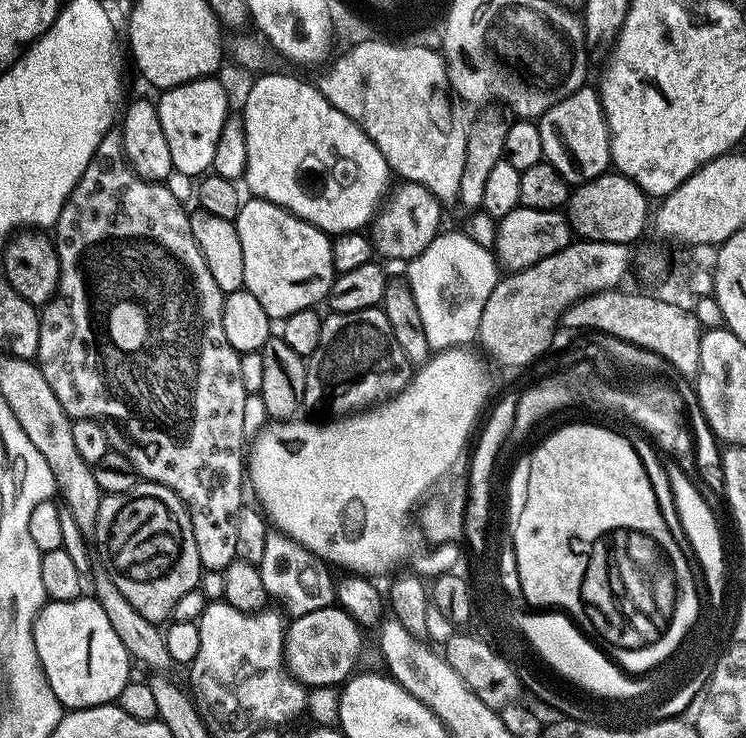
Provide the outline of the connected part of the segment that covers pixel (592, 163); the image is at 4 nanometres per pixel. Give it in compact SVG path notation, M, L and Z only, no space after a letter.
M585 86L574 90L562 98L550 110L546 110L538 120L542 134L544 160L562 174L569 185L584 184L595 176L609 171L612 155L608 141L608 127L604 121L604 111L600 105L597 89Z

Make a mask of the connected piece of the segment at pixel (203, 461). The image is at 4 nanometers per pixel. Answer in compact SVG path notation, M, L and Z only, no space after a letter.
M123 131L107 132L102 138L102 142L98 142L98 150L94 150L92 161L86 166L82 178L78 178L74 190L66 198L66 202L58 214L54 225L54 243L58 258L64 256L64 280L68 280L68 288L64 288L64 292L68 292L68 296L72 296L72 300L80 300L80 308L92 308L92 312L96 312L96 316L100 316L100 352L104 352L104 372L108 372L108 384L112 384L112 392L116 392L116 396L124 396L124 400L128 400L128 412L124 412L124 416L132 416L132 422L126 426L126 432L128 436L133 435L136 440L140 440L140 445L128 448L129 461L127 460L127 463L145 481L161 484L174 490L174 494L178 494L178 498L186 506L186 510L190 514L190 522L194 526L194 542L198 542L198 558L201 569L205 573L220 574L232 565L233 560L237 559L238 526L236 519L245 503L244 492L246 496L244 411L249 392L242 386L241 353L236 352L234 346L230 346L230 342L226 342L226 334L222 331L222 306L226 293L218 290L218 282L214 282L210 270L206 267L206 258L202 258L202 250L198 250L198 246L194 242L194 234L190 234L189 213L184 212L179 198L167 188L168 186L164 182L143 180L124 159Z

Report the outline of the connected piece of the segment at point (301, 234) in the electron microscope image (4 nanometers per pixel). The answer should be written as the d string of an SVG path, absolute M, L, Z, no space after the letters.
M248 198L241 203L240 213L234 221L238 230L238 239L242 242L242 262L246 265L244 288L254 298L258 298L262 310L276 322L283 322L290 314L298 310L316 308L327 297L334 277L337 275L332 265L332 240L329 233L323 232L312 224L300 220L294 213L269 200Z

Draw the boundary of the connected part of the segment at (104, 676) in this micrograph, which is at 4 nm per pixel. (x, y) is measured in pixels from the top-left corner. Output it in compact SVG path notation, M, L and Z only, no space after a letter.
M93 598L53 600L45 603L32 621L32 647L38 650L38 658L50 682L50 690L54 690L58 702L64 705L65 709L93 708L99 704L119 701L122 690L128 685L128 652L118 640L118 635L114 634L105 611Z

